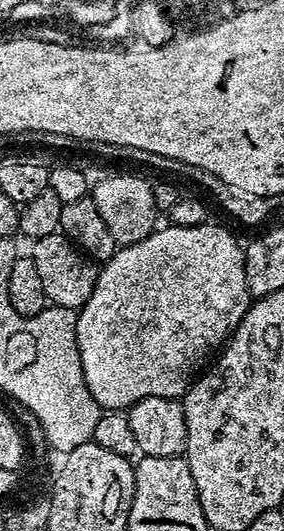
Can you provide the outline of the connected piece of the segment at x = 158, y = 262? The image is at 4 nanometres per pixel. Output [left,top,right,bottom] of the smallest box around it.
[75,224,253,412]

